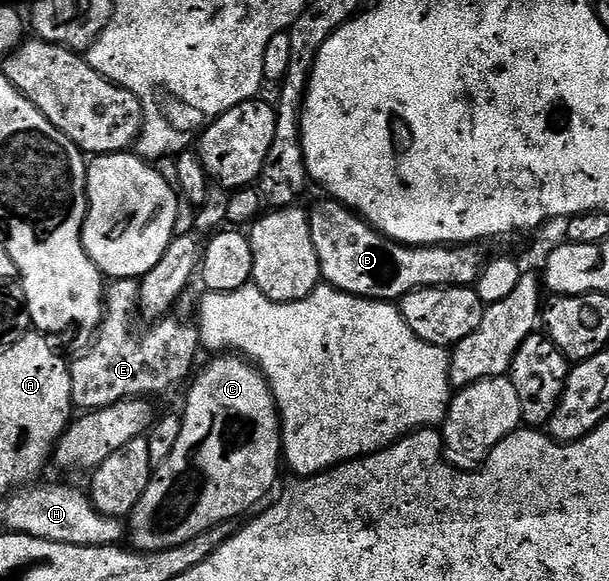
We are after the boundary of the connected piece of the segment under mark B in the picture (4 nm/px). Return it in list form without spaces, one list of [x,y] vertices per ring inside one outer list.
[[[326,199],[320,205],[310,206],[309,212],[311,215],[311,230],[313,231],[313,247],[317,247],[317,259],[319,260],[319,271],[322,280],[328,285],[332,285],[334,289],[339,289],[342,293],[348,293],[354,297],[367,297],[371,301],[390,301],[392,303],[398,302],[400,297],[407,293],[412,293],[418,289],[425,287],[445,287],[446,285],[465,285],[468,287],[474,286],[478,282],[480,273],[485,268],[485,257],[478,253],[478,248],[470,245],[403,245],[399,241],[390,241],[388,237],[378,233],[374,227],[367,224],[362,217],[353,209],[348,209],[347,206],[334,199]]]

